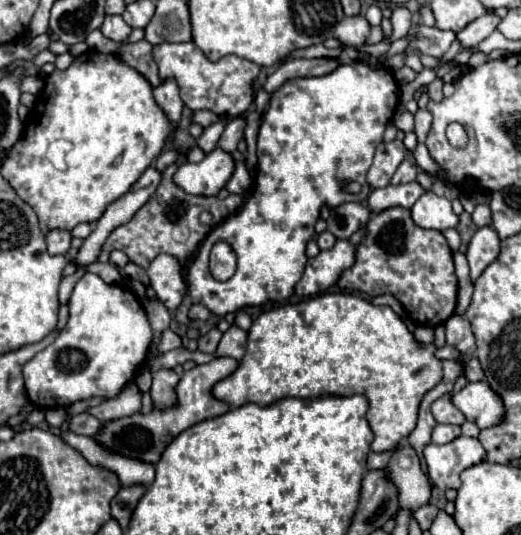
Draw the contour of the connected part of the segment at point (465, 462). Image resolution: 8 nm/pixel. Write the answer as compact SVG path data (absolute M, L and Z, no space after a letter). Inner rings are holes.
M460 435L458 439L446 445L430 443L424 449L424 457L428 463L428 477L440 491L458 489L460 473L484 459L486 451L478 439Z

